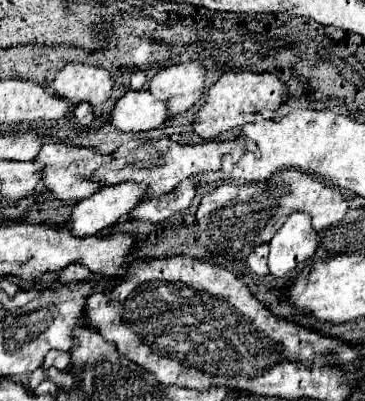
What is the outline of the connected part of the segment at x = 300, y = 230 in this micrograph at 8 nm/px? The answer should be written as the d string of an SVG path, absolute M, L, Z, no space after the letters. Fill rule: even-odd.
M291 213L283 227L275 233L269 241L269 271L275 277L285 277L291 273L299 263L307 261L317 249L317 233L311 229L311 221L305 213Z

